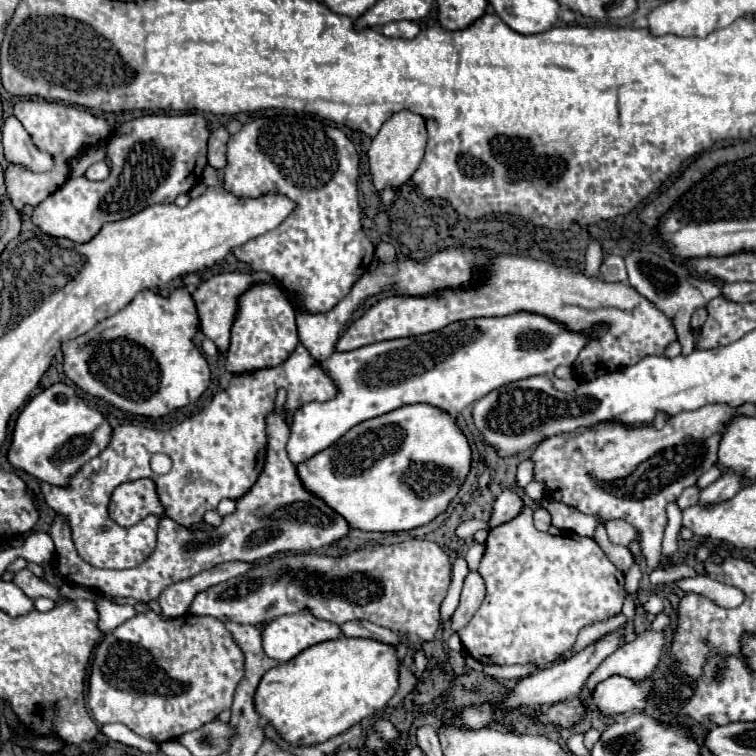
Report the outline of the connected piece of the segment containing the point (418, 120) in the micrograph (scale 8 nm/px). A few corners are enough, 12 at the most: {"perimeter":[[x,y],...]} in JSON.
{"perimeter":[[404,109],[372,139],[374,187],[404,185],[418,169],[426,121]]}

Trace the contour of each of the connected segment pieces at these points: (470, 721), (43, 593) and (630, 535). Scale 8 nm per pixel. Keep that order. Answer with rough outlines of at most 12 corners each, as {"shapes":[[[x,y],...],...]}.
{"shapes":[[[492,705],[466,707],[456,725],[482,729],[490,721]],[[28,569],[14,573],[28,597],[56,599],[58,587],[44,583]],[[606,521],[612,543],[628,545],[638,533],[626,521]]]}

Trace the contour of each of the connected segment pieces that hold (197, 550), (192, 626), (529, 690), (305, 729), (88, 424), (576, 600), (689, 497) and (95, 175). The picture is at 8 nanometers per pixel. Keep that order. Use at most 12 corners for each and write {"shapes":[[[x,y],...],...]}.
{"shapes":[[[266,455],[220,527],[164,517],[132,569],[80,559],[56,517],[56,569],[72,585],[136,601],[226,561],[308,553],[350,525]],[[148,609],[96,647],[98,725],[164,743],[230,709],[222,621]],[[606,633],[574,657],[520,679],[508,707],[570,699],[622,643]],[[322,641],[262,677],[256,709],[292,745],[384,709],[394,645]],[[56,383],[18,415],[8,461],[44,483],[108,447],[112,427]],[[530,507],[488,533],[480,663],[550,665],[614,617],[624,573]],[[688,487],[676,503],[680,509],[698,503],[700,487]],[[106,161],[88,167],[86,177],[90,181],[106,179],[110,169]]]}

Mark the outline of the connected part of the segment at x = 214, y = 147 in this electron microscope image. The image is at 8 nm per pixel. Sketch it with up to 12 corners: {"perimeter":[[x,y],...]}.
{"perimeter":[[216,129],[208,139],[208,165],[226,166],[228,131]]}

